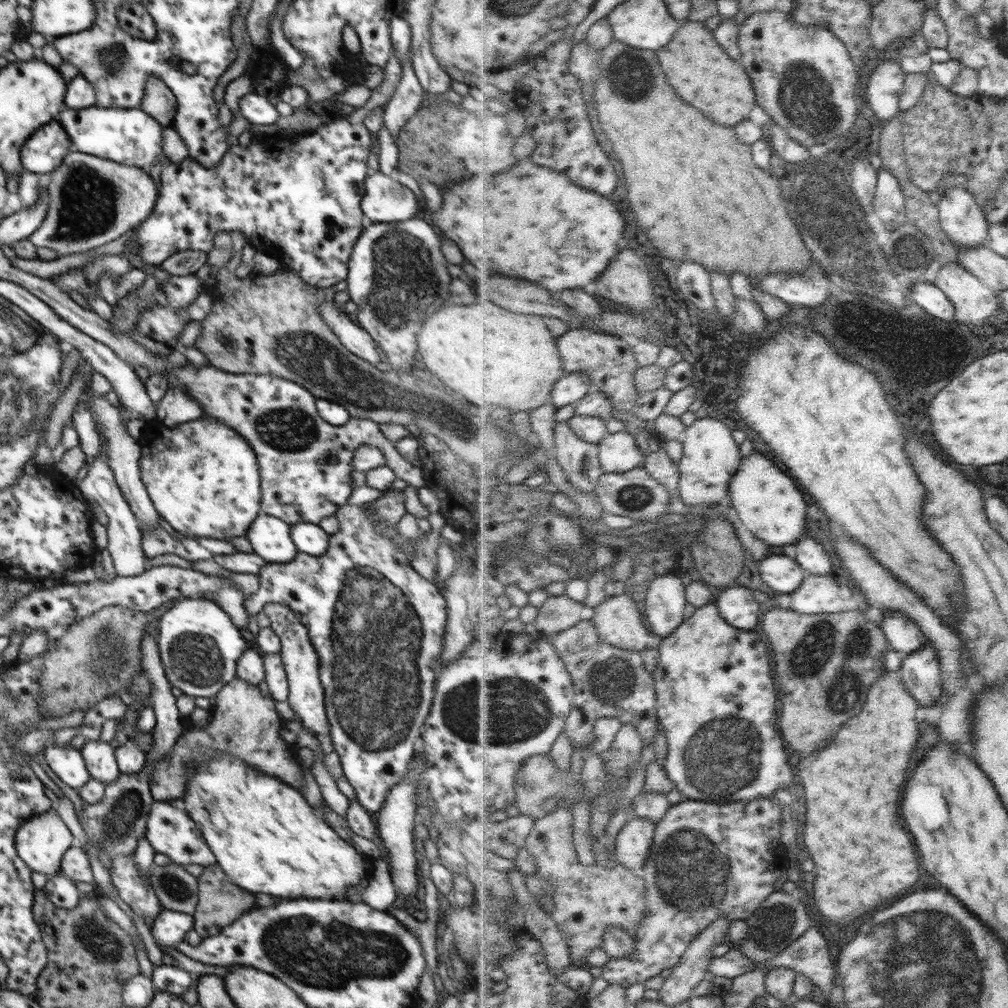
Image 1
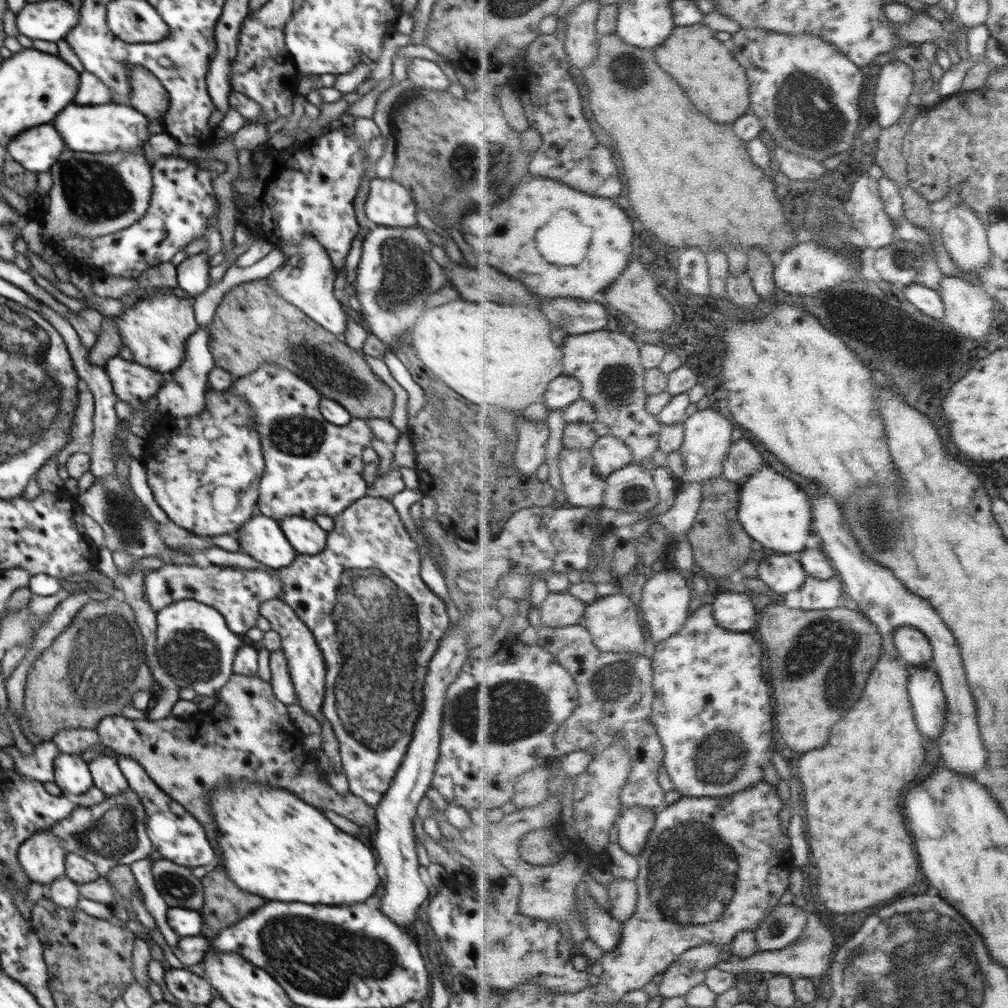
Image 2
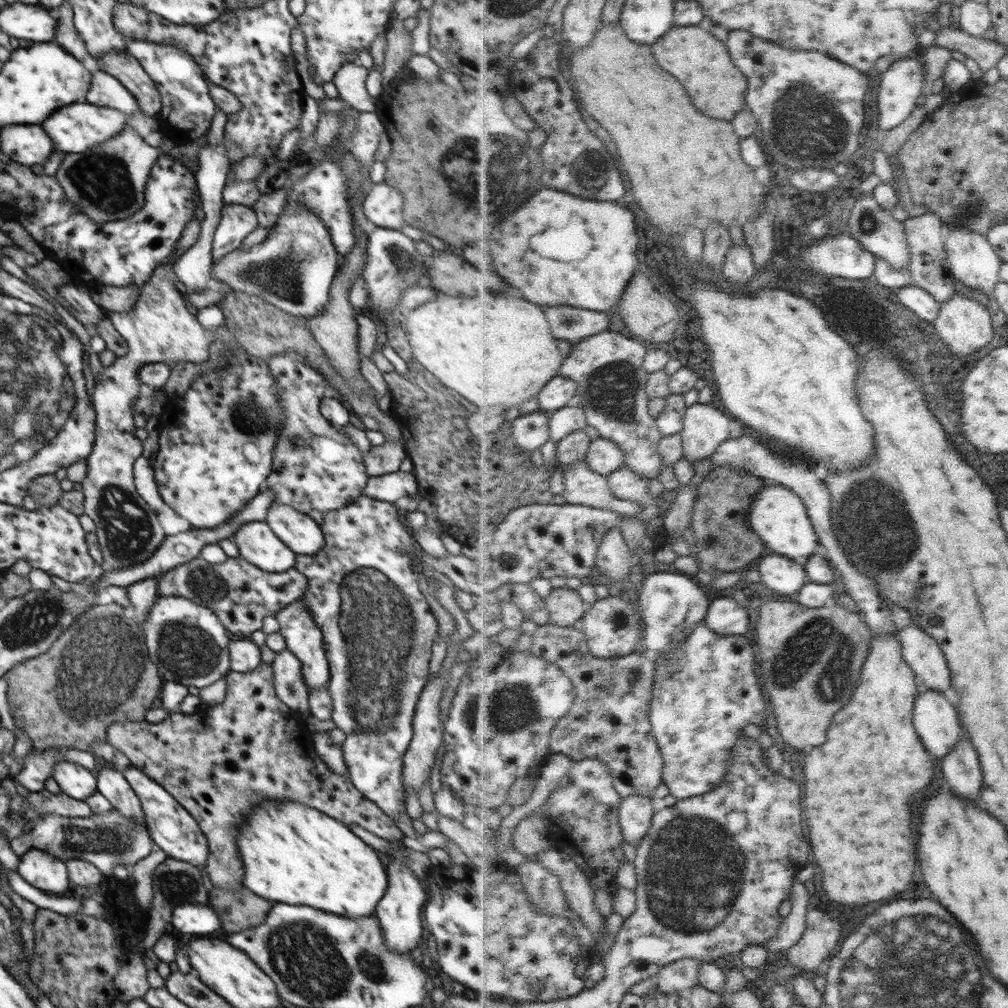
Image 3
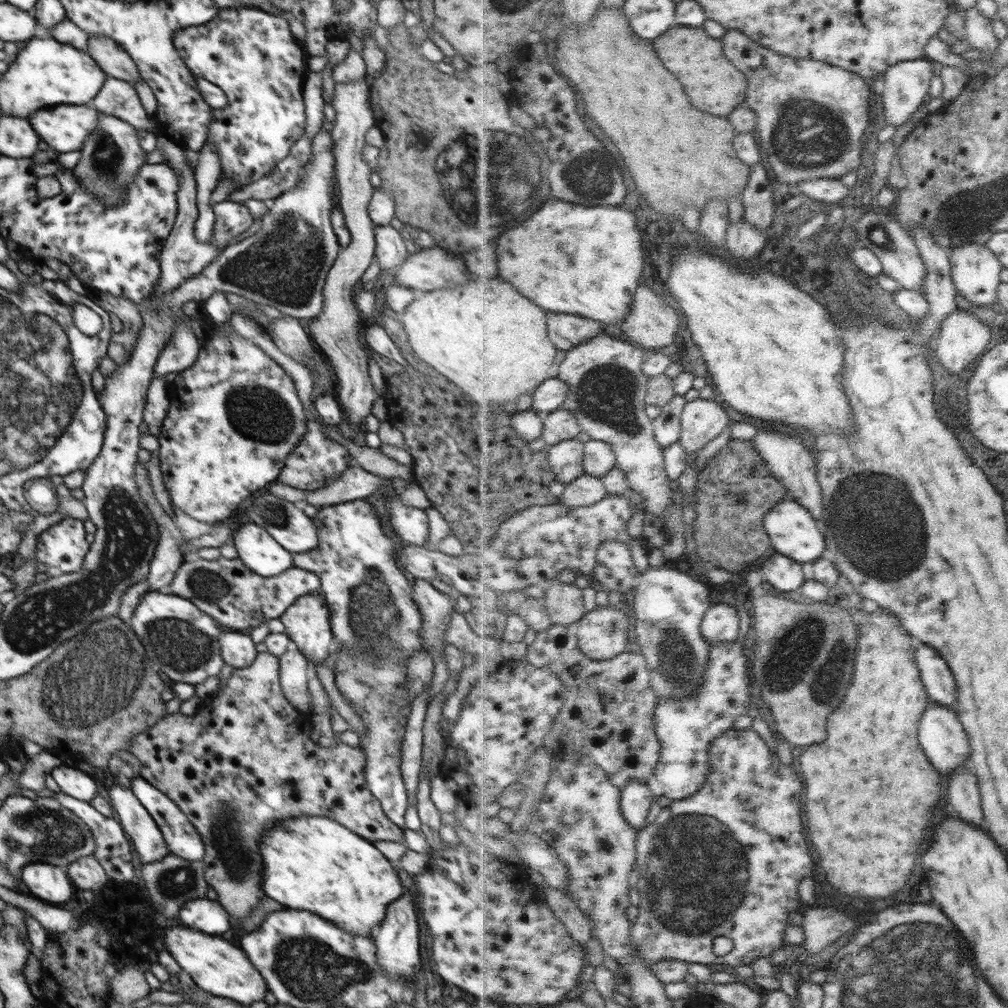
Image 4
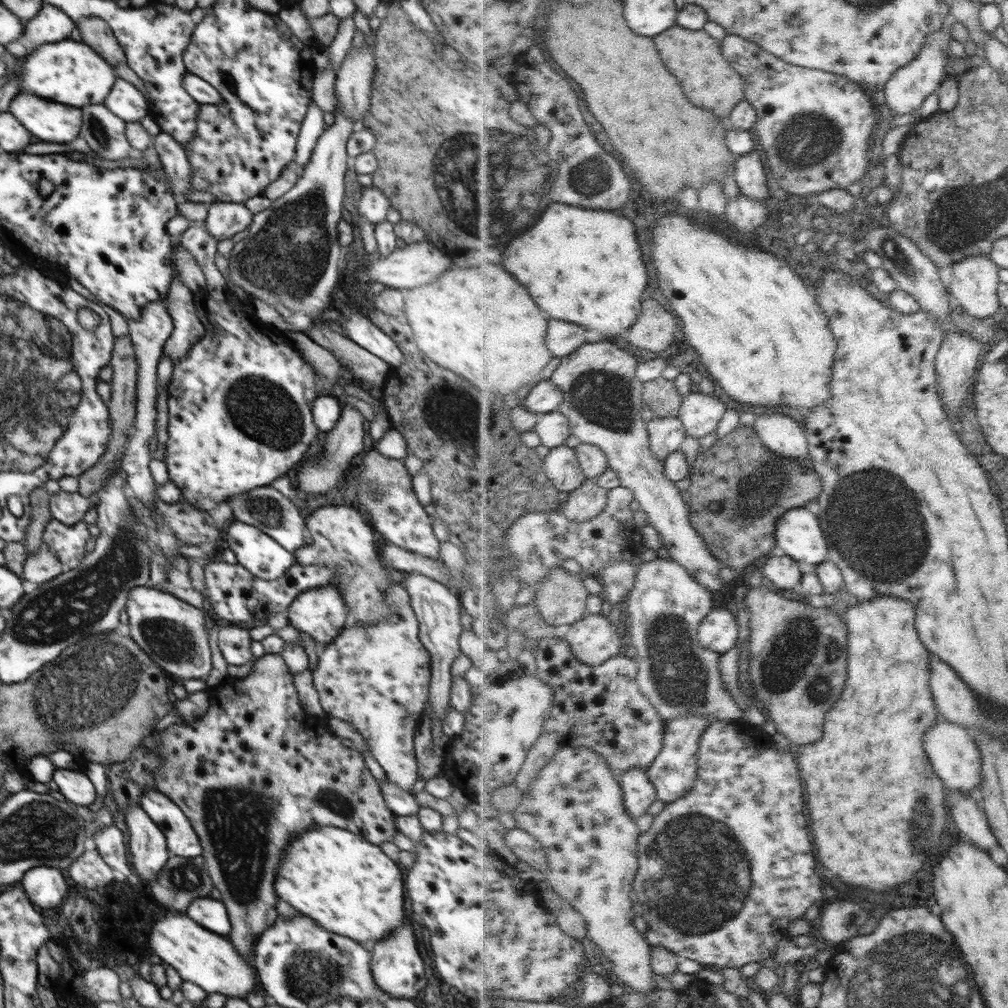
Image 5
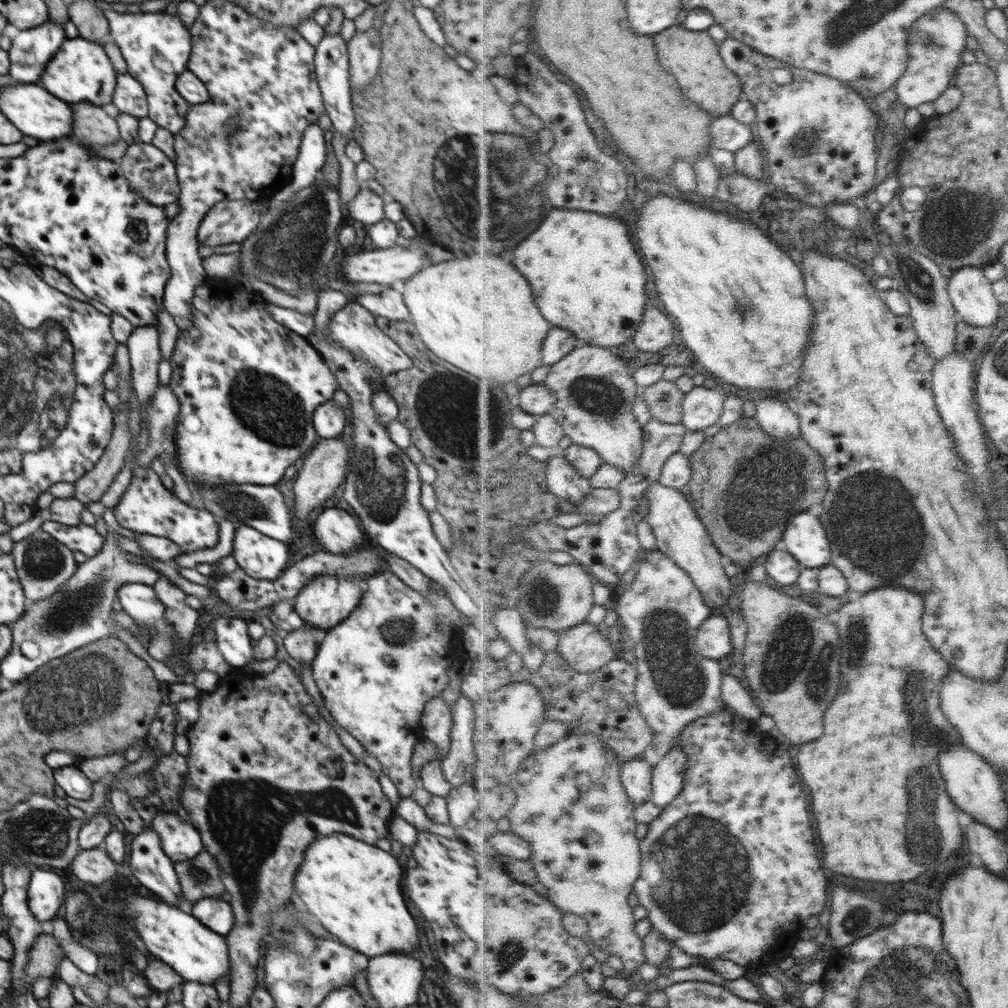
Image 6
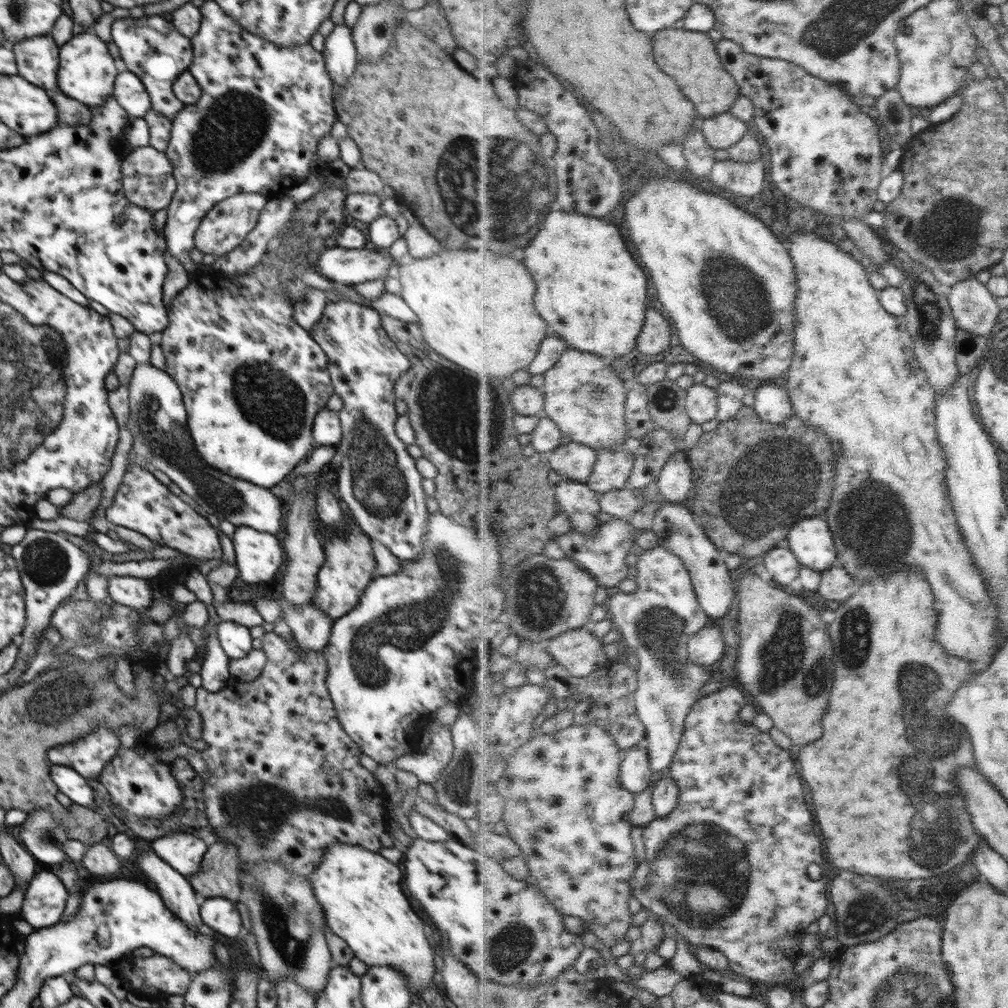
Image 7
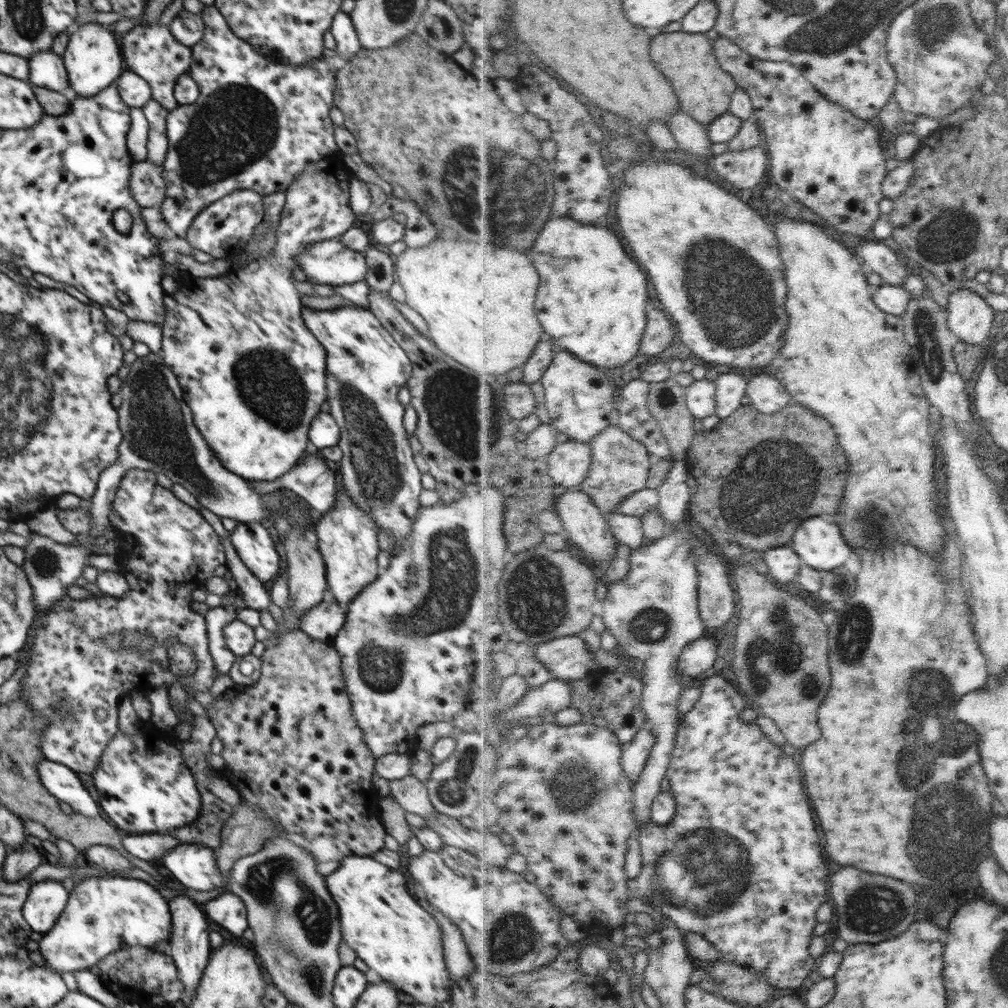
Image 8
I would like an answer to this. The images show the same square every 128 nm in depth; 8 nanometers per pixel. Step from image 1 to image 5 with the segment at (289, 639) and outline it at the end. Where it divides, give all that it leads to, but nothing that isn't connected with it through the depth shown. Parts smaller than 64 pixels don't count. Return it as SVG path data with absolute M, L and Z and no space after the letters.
M334 581L326 584L326 586L318 586L318 588L300 593L292 601L292 604L286 610L286 614L290 625L294 626L296 630L304 632L316 644L322 646L330 644L340 634L348 620L348 608L344 604L340 588L336 586Z

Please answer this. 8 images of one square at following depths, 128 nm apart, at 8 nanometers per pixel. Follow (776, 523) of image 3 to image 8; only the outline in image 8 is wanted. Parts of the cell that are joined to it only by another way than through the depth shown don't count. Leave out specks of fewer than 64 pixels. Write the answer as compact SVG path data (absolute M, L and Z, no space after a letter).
M810 518L798 527L792 546L797 554L818 570L834 570L844 566L855 552L842 536L842 528L832 518Z

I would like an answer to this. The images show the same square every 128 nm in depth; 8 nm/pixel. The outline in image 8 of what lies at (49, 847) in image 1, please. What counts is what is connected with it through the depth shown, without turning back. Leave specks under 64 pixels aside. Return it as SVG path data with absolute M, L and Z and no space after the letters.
M44 880L31 886L22 914L32 931L48 932L62 914L69 893L61 882Z

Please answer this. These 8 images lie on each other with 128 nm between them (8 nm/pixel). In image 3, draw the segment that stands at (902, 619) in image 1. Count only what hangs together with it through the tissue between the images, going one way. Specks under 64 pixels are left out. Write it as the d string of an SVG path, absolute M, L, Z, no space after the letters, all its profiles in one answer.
M912 623L899 633L904 644L905 658L913 666L920 678L922 687L930 687L945 694L952 688L952 671L942 646L922 629Z

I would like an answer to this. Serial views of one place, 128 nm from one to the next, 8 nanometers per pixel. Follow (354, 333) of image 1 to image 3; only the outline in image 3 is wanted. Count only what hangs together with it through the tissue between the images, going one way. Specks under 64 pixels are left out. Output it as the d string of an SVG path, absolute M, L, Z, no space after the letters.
M308 208L292 212L284 210L274 224L268 228L267 237L261 243L248 248L236 248L228 252L220 261L213 260L209 289L214 289L215 284L224 282L232 292L244 292L252 296L260 296L269 304L302 318L318 317L325 314L330 301L332 282L339 270L338 252L328 236L324 222Z

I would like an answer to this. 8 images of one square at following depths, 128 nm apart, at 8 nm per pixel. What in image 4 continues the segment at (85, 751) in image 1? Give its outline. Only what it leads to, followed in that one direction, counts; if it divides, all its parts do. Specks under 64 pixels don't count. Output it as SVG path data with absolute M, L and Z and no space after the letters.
M110 782L108 796L113 810L120 818L120 825L134 843L142 864L160 861L169 854L160 828L130 788Z

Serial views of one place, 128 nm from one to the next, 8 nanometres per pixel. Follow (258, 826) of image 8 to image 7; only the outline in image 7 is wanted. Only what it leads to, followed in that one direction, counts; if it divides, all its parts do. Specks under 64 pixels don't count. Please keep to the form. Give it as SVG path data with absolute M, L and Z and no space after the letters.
M217 838L208 846L196 873L187 876L200 900L222 897L236 901L239 885L238 846Z

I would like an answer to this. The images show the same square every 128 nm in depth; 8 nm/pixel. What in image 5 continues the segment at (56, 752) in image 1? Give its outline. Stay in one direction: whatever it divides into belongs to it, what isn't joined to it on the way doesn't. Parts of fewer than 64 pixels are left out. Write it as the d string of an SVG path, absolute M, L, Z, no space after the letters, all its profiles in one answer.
M56 769L53 780L65 798L75 805L88 807L96 800L95 787L84 773Z

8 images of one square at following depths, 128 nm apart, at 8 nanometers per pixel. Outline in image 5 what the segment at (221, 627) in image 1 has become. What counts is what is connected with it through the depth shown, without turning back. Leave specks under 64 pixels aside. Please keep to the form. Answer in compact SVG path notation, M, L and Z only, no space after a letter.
M145 585L128 592L125 612L129 618L125 632L167 675L186 681L205 679L211 674L212 657L208 643L211 617L206 609L198 609L172 593Z

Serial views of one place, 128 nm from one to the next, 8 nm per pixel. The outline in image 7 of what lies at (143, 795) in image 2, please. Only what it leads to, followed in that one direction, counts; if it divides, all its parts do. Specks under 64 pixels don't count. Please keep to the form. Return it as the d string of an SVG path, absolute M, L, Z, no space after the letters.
M168 831L164 837L149 842L149 845L167 865L185 878L198 871L209 846L204 839L186 831Z

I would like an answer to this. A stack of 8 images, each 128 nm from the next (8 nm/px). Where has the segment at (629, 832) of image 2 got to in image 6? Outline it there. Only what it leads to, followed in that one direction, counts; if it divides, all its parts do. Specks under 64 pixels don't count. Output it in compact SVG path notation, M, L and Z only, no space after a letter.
M644 757L629 761L624 764L622 770L623 784L637 807L646 805L646 802L650 801L650 796L654 794L654 767L643 759Z

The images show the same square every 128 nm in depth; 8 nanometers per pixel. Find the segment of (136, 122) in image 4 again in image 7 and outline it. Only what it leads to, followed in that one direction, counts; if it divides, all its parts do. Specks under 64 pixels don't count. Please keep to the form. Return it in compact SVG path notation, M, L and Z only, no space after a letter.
M129 71L122 72L116 77L113 97L132 119L144 118L151 108L149 94L144 84L138 76Z

